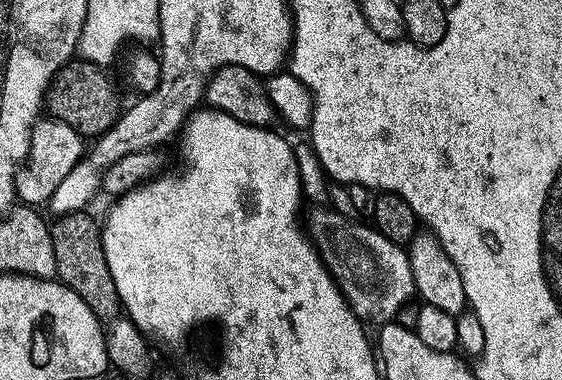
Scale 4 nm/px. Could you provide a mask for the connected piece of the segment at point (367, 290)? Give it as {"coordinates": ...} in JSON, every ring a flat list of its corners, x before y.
{"coordinates":[[315,206,310,210,312,212,305,216,306,231,351,307,351,313,364,322,394,321,399,308,412,303,416,295,408,249,402,244,389,242,389,238,370,223,336,212,330,206]]}

